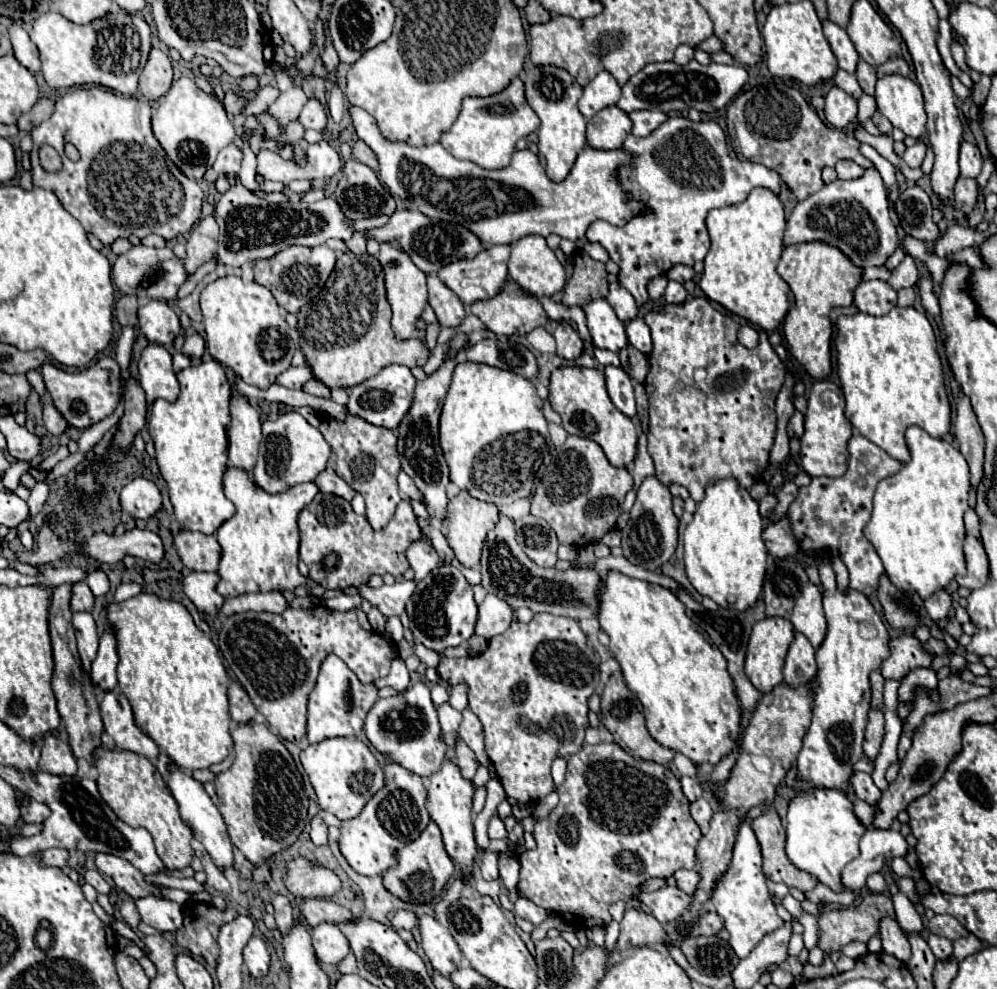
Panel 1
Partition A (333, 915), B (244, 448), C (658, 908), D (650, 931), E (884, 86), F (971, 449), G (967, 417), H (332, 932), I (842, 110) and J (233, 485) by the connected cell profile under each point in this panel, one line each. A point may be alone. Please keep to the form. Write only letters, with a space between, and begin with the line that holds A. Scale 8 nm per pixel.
A
B
C
D
E
F G
H
I
J

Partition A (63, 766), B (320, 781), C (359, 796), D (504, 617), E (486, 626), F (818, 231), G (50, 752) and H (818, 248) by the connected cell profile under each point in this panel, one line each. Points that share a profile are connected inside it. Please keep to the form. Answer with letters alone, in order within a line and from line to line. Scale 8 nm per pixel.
A G
B C
D E
F
H

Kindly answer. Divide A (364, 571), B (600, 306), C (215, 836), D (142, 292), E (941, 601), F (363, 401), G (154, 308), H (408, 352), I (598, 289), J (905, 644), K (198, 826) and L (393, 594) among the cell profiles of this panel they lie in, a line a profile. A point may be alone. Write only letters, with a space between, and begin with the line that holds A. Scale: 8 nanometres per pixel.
A
B
C K
D
E
F
G
H
I
J
L

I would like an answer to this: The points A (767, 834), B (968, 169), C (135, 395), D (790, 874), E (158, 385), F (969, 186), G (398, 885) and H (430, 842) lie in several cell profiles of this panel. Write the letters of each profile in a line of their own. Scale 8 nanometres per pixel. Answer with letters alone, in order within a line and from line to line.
A D
B
C
E
F
G H

